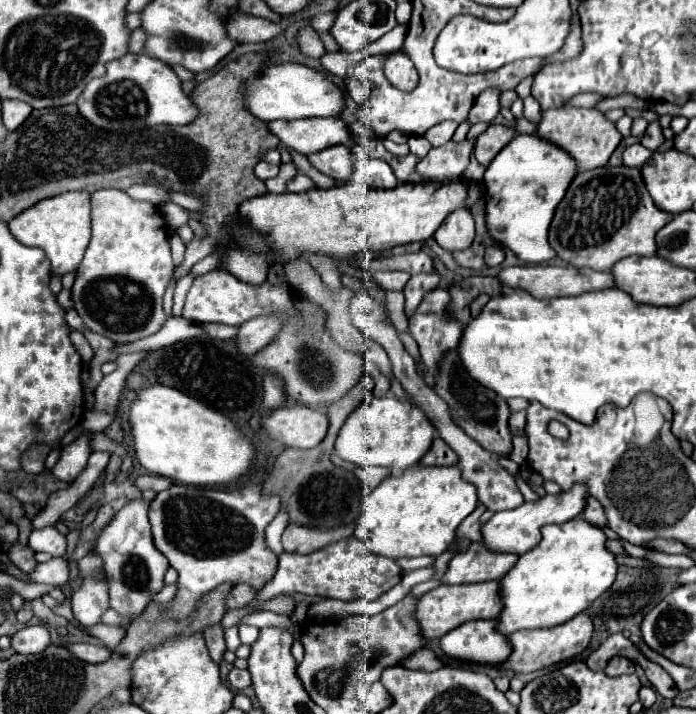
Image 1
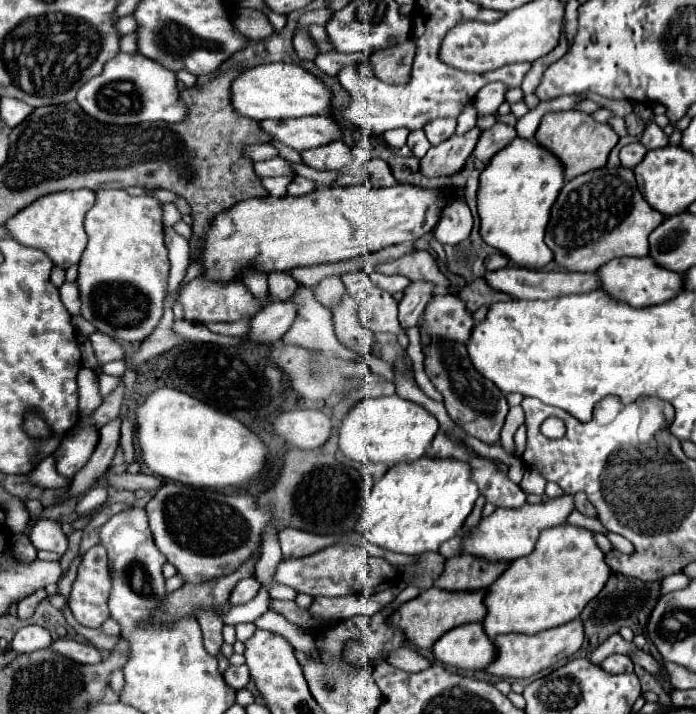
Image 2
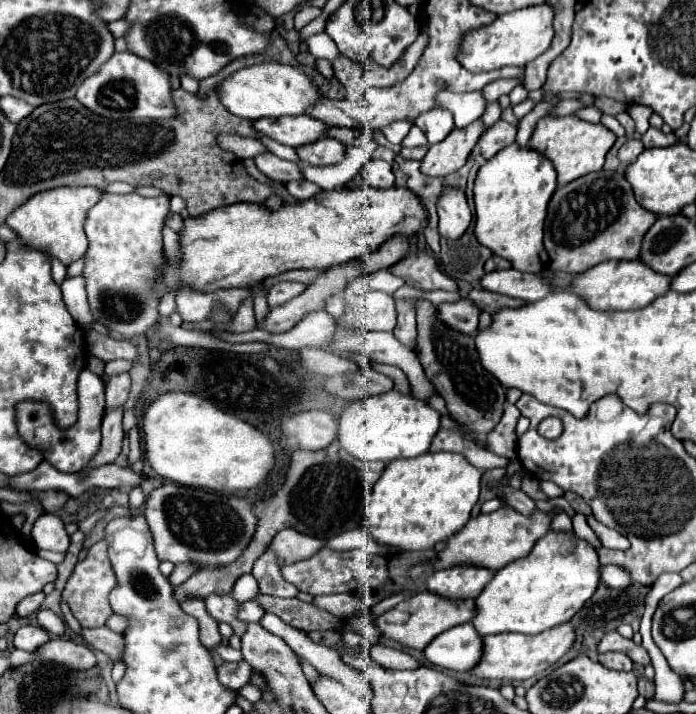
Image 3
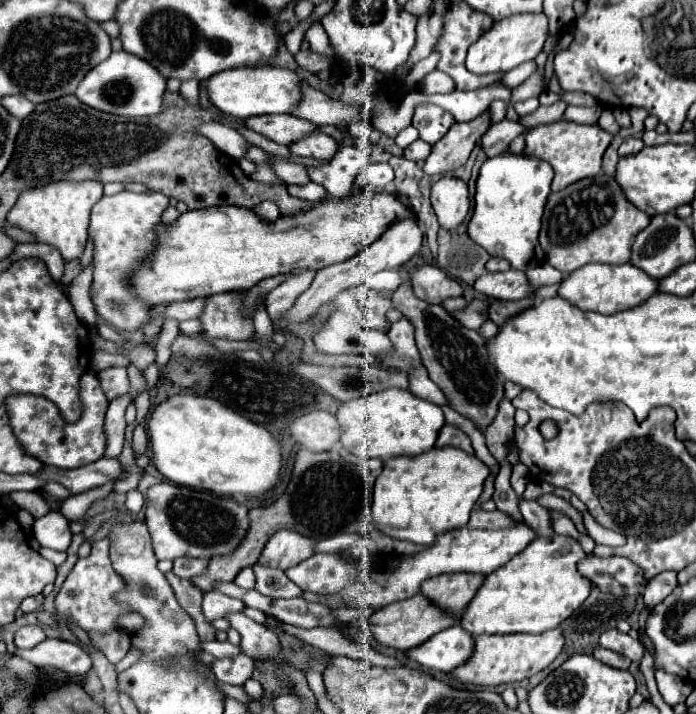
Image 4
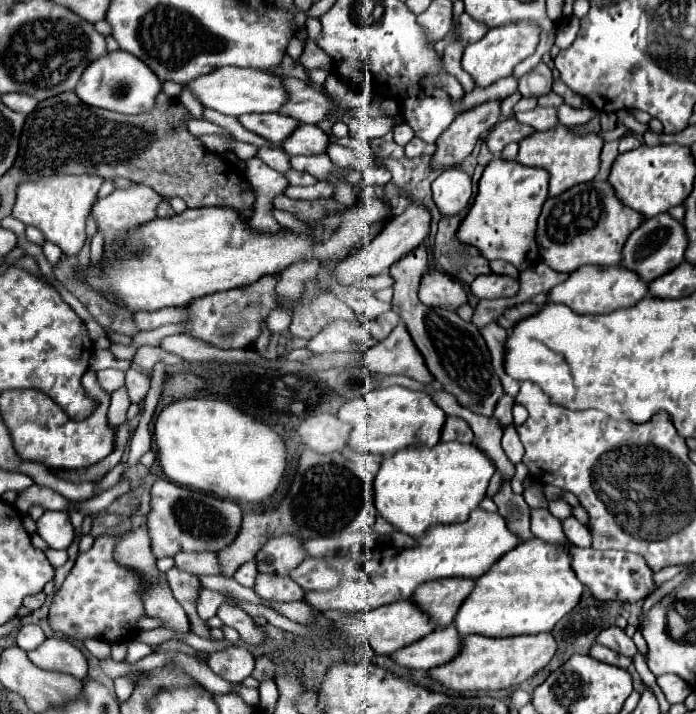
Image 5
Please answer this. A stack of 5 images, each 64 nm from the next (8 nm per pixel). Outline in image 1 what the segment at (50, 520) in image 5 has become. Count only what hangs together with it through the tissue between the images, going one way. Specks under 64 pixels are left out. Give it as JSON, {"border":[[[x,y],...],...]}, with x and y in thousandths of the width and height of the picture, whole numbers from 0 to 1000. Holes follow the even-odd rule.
{"border":[[[69,737],[60,742],[49,742],[43,748],[40,765],[49,773],[66,773],[66,776],[83,782],[83,779],[92,779],[92,773],[95,773],[95,754],[78,737]]]}

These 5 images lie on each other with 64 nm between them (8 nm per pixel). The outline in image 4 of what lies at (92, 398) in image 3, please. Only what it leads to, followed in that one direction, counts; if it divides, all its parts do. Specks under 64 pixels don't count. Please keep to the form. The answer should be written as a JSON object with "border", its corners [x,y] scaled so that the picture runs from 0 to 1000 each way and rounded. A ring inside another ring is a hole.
{"border":[[[126,518],[115,529],[115,560],[118,560],[118,583],[106,594],[95,594],[86,585],[83,571],[60,557],[60,555],[14,555],[9,560],[9,571],[14,580],[17,602],[26,613],[26,619],[34,625],[34,630],[55,641],[60,650],[72,650],[80,655],[115,655],[124,650],[132,650],[135,644],[144,644],[149,639],[152,627],[152,611],[149,611],[149,580],[155,574],[155,560],[144,543],[144,532],[138,521]]]}

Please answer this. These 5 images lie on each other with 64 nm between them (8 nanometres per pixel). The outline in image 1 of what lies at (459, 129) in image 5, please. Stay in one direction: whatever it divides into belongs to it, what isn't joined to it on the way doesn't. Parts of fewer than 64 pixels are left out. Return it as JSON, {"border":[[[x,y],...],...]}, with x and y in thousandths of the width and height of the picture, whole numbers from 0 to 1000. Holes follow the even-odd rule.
{"border":[[[647,196],[644,202],[632,207],[621,207],[615,218],[609,218],[598,238],[609,252],[641,252],[641,249],[658,249],[664,241],[672,235],[675,216],[678,216],[681,199],[667,196],[667,199],[652,199]]]}

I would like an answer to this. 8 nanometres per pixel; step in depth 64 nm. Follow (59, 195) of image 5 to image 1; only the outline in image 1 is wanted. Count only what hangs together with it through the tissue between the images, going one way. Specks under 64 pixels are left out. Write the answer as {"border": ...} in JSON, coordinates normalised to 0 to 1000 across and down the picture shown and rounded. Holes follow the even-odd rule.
{"border":[[[103,269],[86,272],[80,277],[69,277],[55,283],[52,289],[34,294],[17,311],[11,311],[17,331],[37,342],[60,347],[75,370],[75,387],[92,387],[118,367],[121,350],[129,339],[129,272],[126,269]]]}

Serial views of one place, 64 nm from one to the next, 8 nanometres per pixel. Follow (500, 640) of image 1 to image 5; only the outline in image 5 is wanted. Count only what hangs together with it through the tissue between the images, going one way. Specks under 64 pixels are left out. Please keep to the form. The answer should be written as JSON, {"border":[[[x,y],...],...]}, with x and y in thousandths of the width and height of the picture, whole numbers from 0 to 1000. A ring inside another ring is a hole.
{"border":[[[647,874],[641,880],[624,882],[609,896],[569,910],[563,922],[583,936],[618,938],[621,933],[635,933],[638,927],[655,922],[655,913],[661,913],[661,888],[655,877]]]}

